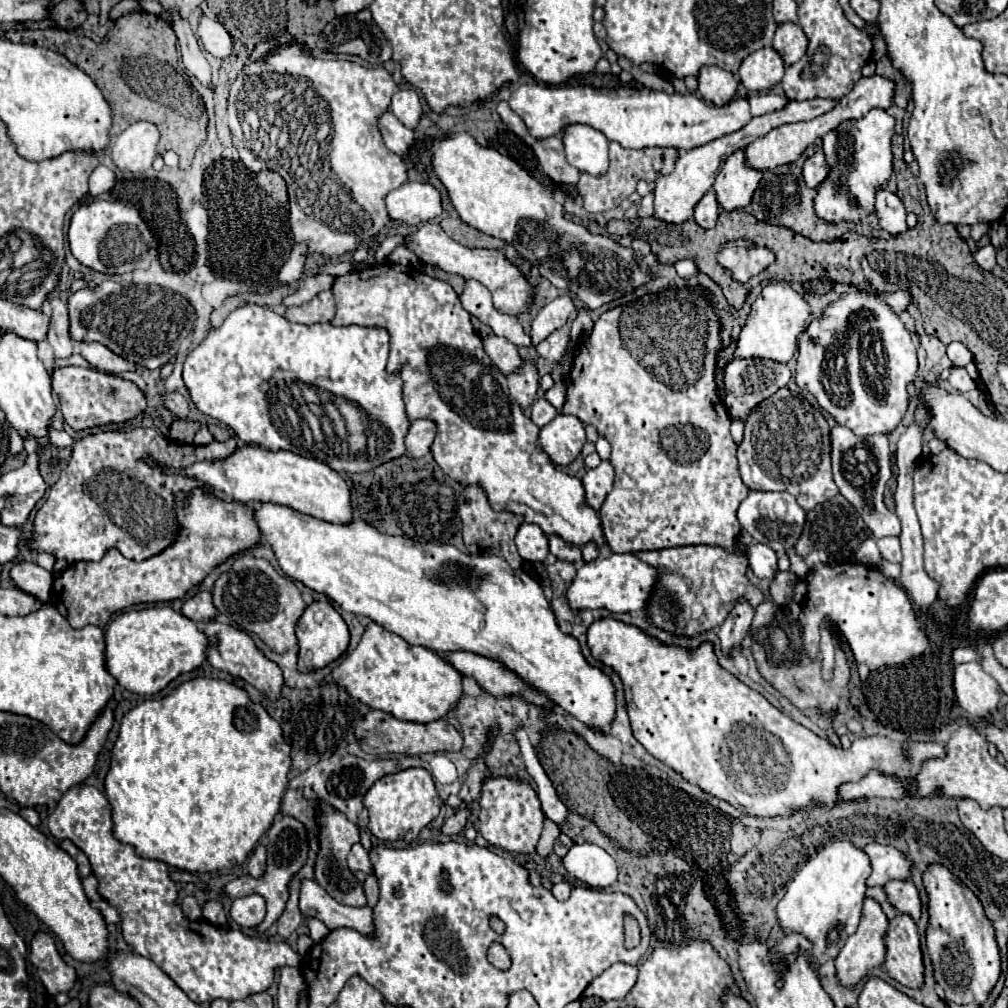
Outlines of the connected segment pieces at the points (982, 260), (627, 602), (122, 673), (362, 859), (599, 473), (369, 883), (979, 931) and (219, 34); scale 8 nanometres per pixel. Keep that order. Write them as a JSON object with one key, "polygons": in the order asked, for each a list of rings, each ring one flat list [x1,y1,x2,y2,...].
{"polygons":[[[988,243,988,245,980,247,980,249,974,253,974,261,976,261,982,269,992,271,992,267,996,265,996,249,994,249,994,245]],[[612,553,608,557,598,557,594,561,582,563,572,585,566,591,566,601,570,609,608,609,612,613,640,611,650,599,650,589,654,587,656,573,654,567,642,563,634,553]],[[144,607,118,615,104,633,104,663,108,673,128,691,154,695,180,673,196,669,204,659,206,635,186,615,170,607]],[[356,843,348,855,348,867,352,871,366,871,372,873,372,865,368,859,368,851,362,847,362,843]],[[602,461,598,467,588,469,582,485,584,485,584,493,586,493,586,503,598,511,606,499,606,495,610,493,614,483,614,469,610,465,610,461]],[[368,875,366,881,364,881,364,895,366,895,366,905,368,907,374,907,378,903,378,883,376,883,376,877,374,875]],[[932,863,922,875,924,887,928,893,928,927,926,927,926,951,930,955,932,967,934,967,934,979,944,989,944,1001,958,1003,958,1005,984,1005,990,991,994,989,996,981,1002,975,1002,959,1000,949,994,937,994,925,986,917,984,907,980,899,956,877,952,875,944,865]],[[200,15,198,19,198,29,196,29,196,37,202,41,204,49,210,51,212,55,224,59,230,55,232,51,232,41,230,41,230,33,226,33,226,29,222,29,222,23,216,19,210,19,208,15]]]}

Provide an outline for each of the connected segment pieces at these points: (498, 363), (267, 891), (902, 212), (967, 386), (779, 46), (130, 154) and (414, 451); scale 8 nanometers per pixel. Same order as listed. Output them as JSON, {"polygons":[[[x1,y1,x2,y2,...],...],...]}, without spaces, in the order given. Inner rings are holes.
{"polygons":[[[488,335,484,337,484,351,492,359,494,367,498,367,504,375,516,373,522,367,522,359,518,355,518,347,504,337]],[[278,817,274,821,274,825,270,827,268,831,268,867,266,867,266,873,260,877,260,879,252,879,252,877,238,877,230,883,226,883,222,887,222,893,228,897,228,899,238,899,238,897,244,897,244,895,260,895,264,897,266,901,266,907,268,907,268,913,264,917,264,921,256,927,256,931,264,933,284,911,286,907,286,899,288,899,288,881,290,877,302,867,302,863,306,861,306,851,308,851,308,843,306,843,306,833,304,833,304,827,300,821,292,819,292,817]],[[880,189,876,197,876,215,880,217,880,227,892,235,900,235,908,229,906,225,906,209,898,195,888,189]],[[954,369,948,381,950,381,950,385,952,385,954,389,958,389,958,391,962,391,962,393,972,391,972,389,976,387,976,381,968,375,966,369]],[[780,25,776,29,772,47,780,53,784,65,790,67,792,63,796,63,804,57,808,41,806,41,806,35,802,33,802,29,798,25]],[[150,121,132,123,112,143,112,161,120,171,142,173,152,167,158,145,158,129]],[[416,419,406,435,406,451,412,457,424,457,436,437,436,423,430,419]]]}

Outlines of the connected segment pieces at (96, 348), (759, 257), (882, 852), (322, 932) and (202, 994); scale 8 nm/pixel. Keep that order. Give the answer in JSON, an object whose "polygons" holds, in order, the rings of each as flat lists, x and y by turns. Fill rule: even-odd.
{"polygons":[[[80,343,80,353,82,357,96,369,108,371,108,373,124,373,124,371,134,371,136,365,126,361,124,357,112,353,106,345,102,343]],[[736,241,736,243,726,243,722,247,718,261,722,267,732,271,736,281,746,283,750,277,766,269,774,261,774,255,766,247,754,247,746,241]],[[870,843,862,851,870,857,870,865,872,865,872,873,866,881,868,887,886,885,892,879,908,879,912,861,904,853,898,853,898,849,890,845]],[[310,919,308,921,308,929,310,929,310,937,312,937,314,943,322,941,330,933,330,929,322,921,318,921,318,919]],[[74,785,70,787,62,799,58,801,56,811,48,817,48,829,56,839,70,839,76,847,80,847,90,863,92,871,100,883,98,891,100,895,114,905,120,911,122,917,122,935,124,941,132,947,134,953,152,959,158,963,158,967,174,979,174,983,196,1003,210,1003,212,999,246,999,252,993,266,991,276,975,278,967,298,967,300,965,300,955,290,949,288,943,270,943,260,937,250,937,242,933,240,929,222,929,214,927,212,923,200,921,200,931,192,931,192,923,182,915,180,905,176,903,178,891,174,881,168,877,168,865,162,861,154,859,144,859,136,855,136,849,132,845,120,843,112,833,114,833,114,823,112,823,112,807,102,791,98,791,92,785]]]}

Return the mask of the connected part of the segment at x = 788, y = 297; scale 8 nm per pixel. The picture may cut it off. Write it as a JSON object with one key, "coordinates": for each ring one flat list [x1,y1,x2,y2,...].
{"coordinates":[[778,283,766,285,762,293,756,297,756,301,752,303,748,317,740,327,734,355,742,359,760,357,760,359,772,359,780,363,790,361,796,351,796,337,806,331,808,313,810,313,810,305,792,287,778,285]]}

